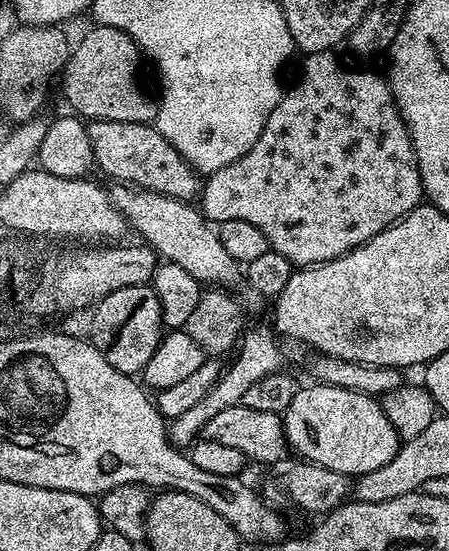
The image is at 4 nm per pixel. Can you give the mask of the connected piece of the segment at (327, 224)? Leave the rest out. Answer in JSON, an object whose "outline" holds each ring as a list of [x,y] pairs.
{"outline":[[[319,51],[313,55],[305,54],[303,58],[304,64],[300,67],[300,76],[297,77],[296,84],[289,91],[287,88],[281,94],[278,105],[274,105],[274,113],[270,113],[258,141],[254,141],[254,145],[245,155],[238,157],[238,161],[207,176],[203,180],[202,190],[198,196],[198,207],[210,224],[219,225],[226,221],[250,221],[250,225],[255,225],[258,229],[262,229],[262,233],[266,233],[269,248],[282,253],[282,257],[286,257],[286,261],[290,261],[293,268],[296,269],[313,267],[319,263],[329,263],[350,253],[356,247],[373,239],[378,233],[385,231],[387,227],[395,225],[403,215],[409,215],[416,207],[421,206],[422,200],[425,198],[412,138],[399,109],[396,108],[392,88],[387,78],[380,76],[379,79],[372,71],[351,71],[350,68],[340,64],[339,57],[332,51]]]}

